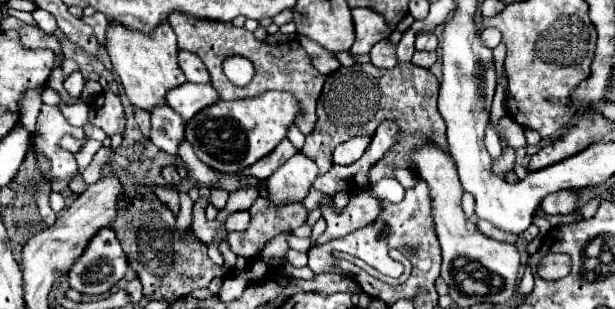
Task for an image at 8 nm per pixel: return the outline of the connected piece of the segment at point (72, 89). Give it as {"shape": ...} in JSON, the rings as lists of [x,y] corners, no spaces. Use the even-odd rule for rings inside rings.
{"shape":[[[71,73],[70,76],[63,82],[64,88],[71,97],[79,98],[86,80],[81,73]]]}

